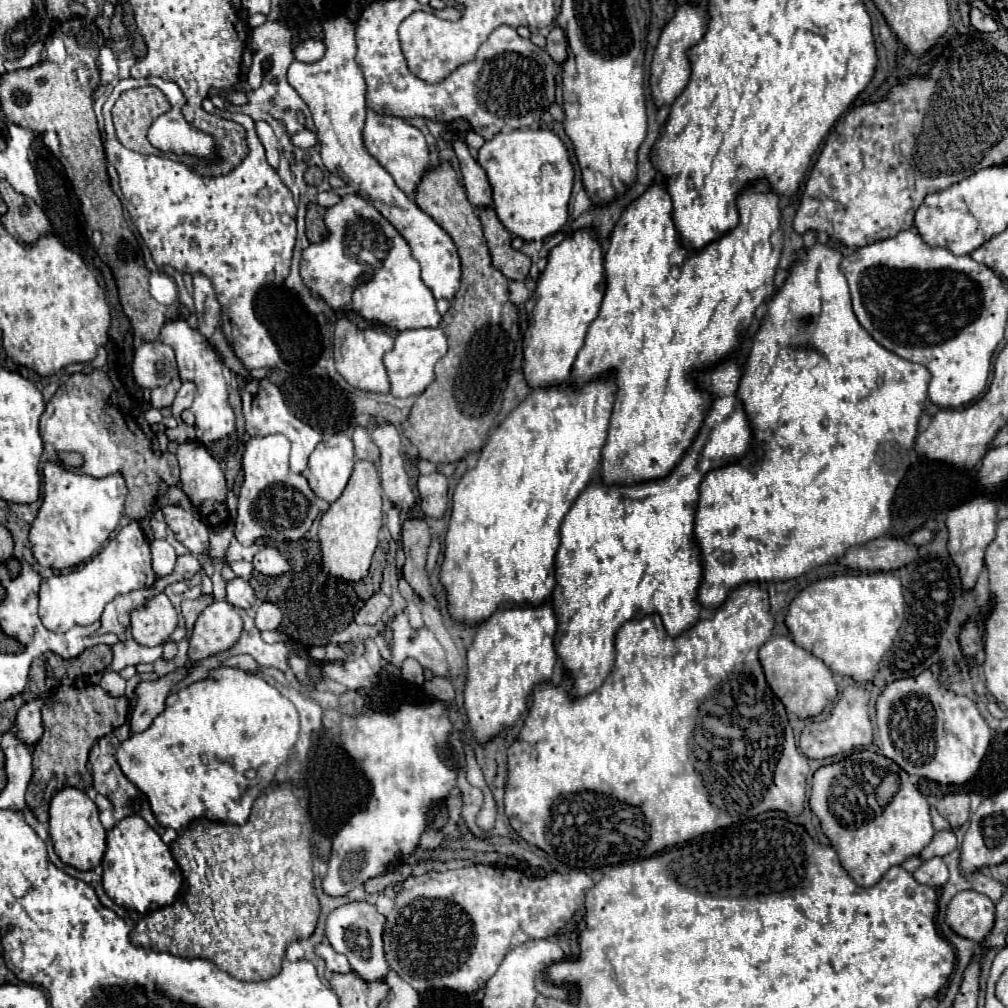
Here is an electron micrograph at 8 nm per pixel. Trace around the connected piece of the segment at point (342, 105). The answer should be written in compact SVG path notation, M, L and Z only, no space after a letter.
M343 14L325 18L323 20L323 42L325 42L325 54L323 54L321 60L317 60L317 62L299 62L299 60L293 60L293 64L289 66L289 72L287 72L289 84L299 92L299 96L305 100L305 104L309 106L309 110L313 114L315 132L317 132L319 144L321 144L323 164L325 164L325 168L331 174L337 174L339 178L343 178L345 184L349 184L355 190L355 194L367 198L373 206L377 206L377 210L409 242L415 260L421 264L421 280L431 288L433 296L435 298L447 298L447 300L451 300L457 294L457 290L459 290L459 278L461 278L461 262L459 262L459 254L457 254L457 248L455 248L451 236L429 214L425 214L409 196L405 196L403 190L397 188L397 184L393 182L391 174L363 146L361 134L363 134L367 104L365 104L365 80L363 80L363 72L361 72L361 68L355 62L357 44L355 44L355 26L353 26L353 22L349 22Z

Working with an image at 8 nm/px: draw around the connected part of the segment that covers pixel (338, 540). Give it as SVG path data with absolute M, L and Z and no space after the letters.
M357 460L347 488L331 504L331 508L321 516L321 522L319 522L323 566L331 576L343 578L349 582L357 582L367 576L371 556L377 548L377 536L383 524L381 506L383 506L381 476L379 476L377 466L369 460Z

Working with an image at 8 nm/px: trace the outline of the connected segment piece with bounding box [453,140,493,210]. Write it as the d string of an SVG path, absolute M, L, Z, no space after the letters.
M457 140L453 148L455 148L455 154L457 154L459 162L461 162L461 174L463 174L463 184L465 184L469 202L473 206L477 206L479 210L489 208L493 204L493 190L491 190L491 184L487 182L485 170L469 154L465 142Z

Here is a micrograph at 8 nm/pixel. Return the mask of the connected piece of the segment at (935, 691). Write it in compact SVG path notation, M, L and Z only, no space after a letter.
M933 666L915 678L903 678L885 686L877 700L881 752L907 774L959 786L977 774L993 732L971 698L957 696L937 682L937 670Z

